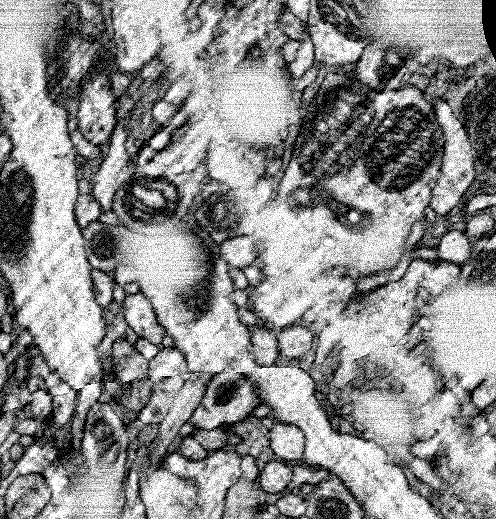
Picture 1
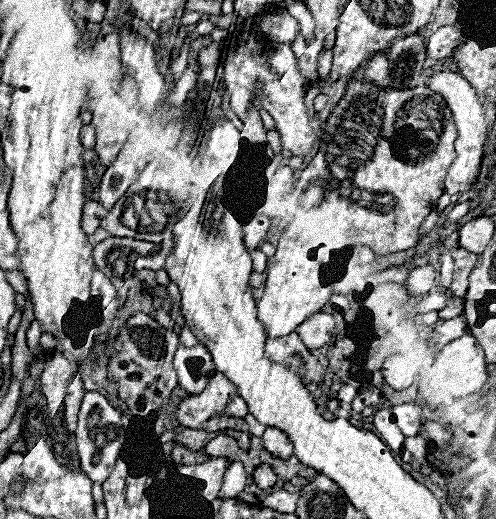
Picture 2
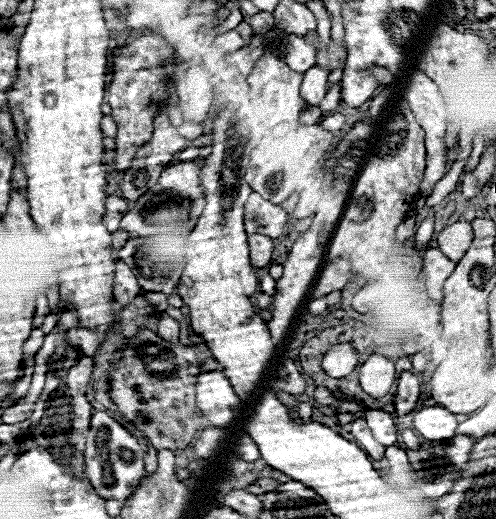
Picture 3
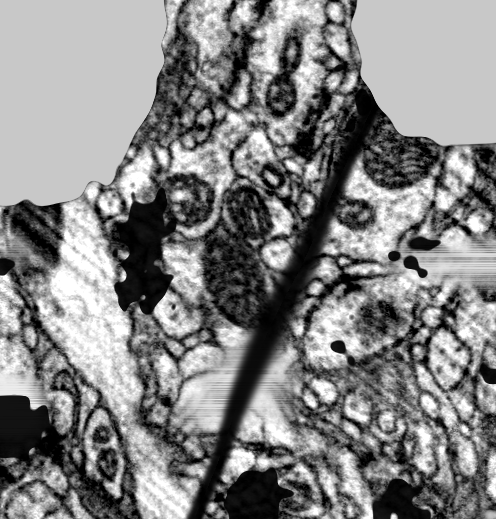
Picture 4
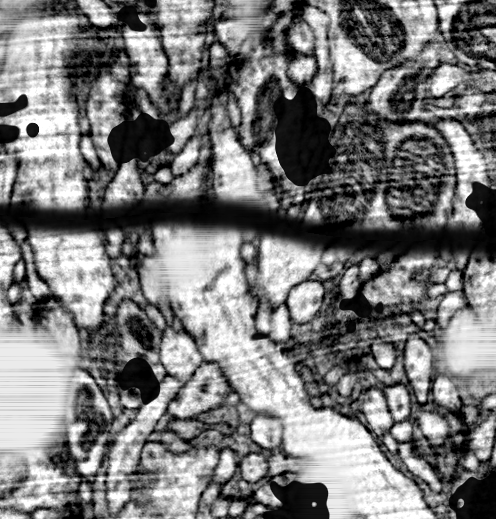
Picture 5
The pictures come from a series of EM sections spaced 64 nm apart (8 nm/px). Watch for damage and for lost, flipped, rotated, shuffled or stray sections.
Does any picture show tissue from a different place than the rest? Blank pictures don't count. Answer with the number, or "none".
none

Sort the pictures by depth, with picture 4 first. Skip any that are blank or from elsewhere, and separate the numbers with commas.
4, 1, 5, 2, 3

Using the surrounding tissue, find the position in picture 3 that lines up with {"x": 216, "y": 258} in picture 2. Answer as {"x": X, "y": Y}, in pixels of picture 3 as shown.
{"x": 225, "y": 278}

